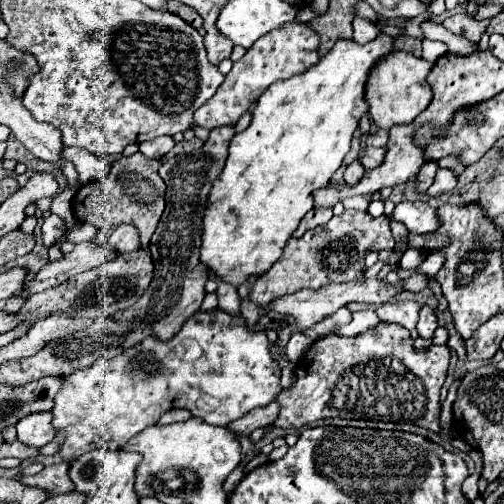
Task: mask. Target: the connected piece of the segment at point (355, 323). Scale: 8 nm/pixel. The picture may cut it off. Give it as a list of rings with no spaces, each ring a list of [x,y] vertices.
[[[364,308],[364,310],[354,310],[352,312],[352,322],[342,326],[340,330],[336,330],[336,334],[340,336],[354,336],[354,334],[360,334],[360,332],[366,332],[374,326],[380,324],[380,318],[370,310],[370,308]]]

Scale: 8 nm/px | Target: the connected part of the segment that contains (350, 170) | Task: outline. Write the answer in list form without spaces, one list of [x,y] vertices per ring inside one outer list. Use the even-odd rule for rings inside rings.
[[[354,160],[352,164],[346,166],[346,170],[344,170],[344,180],[346,180],[348,184],[356,184],[356,182],[362,178],[362,174],[364,174],[362,164],[358,164],[358,160]]]

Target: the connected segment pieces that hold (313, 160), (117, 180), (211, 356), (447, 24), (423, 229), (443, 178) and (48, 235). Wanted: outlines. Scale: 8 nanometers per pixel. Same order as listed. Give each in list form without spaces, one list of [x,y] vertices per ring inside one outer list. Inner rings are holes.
[[[378,34],[366,44],[340,38],[332,50],[318,60],[318,64],[290,80],[274,82],[258,98],[250,126],[232,138],[226,166],[212,186],[210,202],[202,218],[204,234],[200,260],[224,282],[240,286],[248,276],[264,274],[282,256],[282,250],[298,228],[298,222],[314,208],[310,194],[330,182],[332,174],[348,154],[352,134],[358,128],[360,118],[368,114],[366,80],[370,70],[390,52],[394,52],[394,38],[388,34]]]
[[[136,152],[132,156],[122,156],[112,164],[110,174],[106,180],[94,180],[90,184],[84,184],[78,188],[78,192],[72,198],[72,210],[74,216],[80,222],[90,222],[96,228],[110,228],[118,226],[122,222],[130,222],[138,226],[142,248],[148,246],[156,224],[164,212],[164,182],[158,176],[158,168],[162,166],[162,160],[150,160],[142,156],[142,152]]]
[[[210,310],[190,316],[190,320],[186,320],[186,324],[180,328],[178,336],[170,340],[146,338],[140,342],[136,352],[124,350],[116,358],[96,360],[92,366],[64,376],[52,408],[54,430],[64,434],[58,456],[66,462],[74,462],[78,456],[94,448],[122,448],[122,444],[144,428],[154,426],[158,418],[172,408],[186,408],[194,416],[202,416],[212,426],[232,424],[252,408],[266,406],[278,396],[278,392],[282,392],[280,366],[272,358],[270,348],[272,342],[266,338],[266,334],[250,330],[242,316],[232,318],[222,310]]]
[[[454,14],[450,18],[446,18],[442,22],[444,28],[448,28],[452,34],[460,34],[462,38],[468,38],[472,42],[478,42],[480,40],[480,34],[486,30],[490,20],[484,20],[484,22],[478,22],[474,18],[470,18],[468,14]]]
[[[400,202],[396,204],[392,218],[402,222],[412,234],[428,234],[438,228],[434,208],[424,202]]]
[[[438,168],[434,184],[428,188],[430,196],[440,196],[444,192],[450,192],[456,186],[456,176],[450,168]]]
[[[50,214],[44,224],[42,224],[42,232],[44,232],[44,246],[48,248],[54,240],[58,240],[62,236],[62,226],[64,226],[64,220],[56,214]]]

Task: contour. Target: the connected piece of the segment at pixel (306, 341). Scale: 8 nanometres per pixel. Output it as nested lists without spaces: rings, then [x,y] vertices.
[[[294,332],[294,334],[290,336],[290,340],[286,342],[286,348],[284,348],[286,358],[292,360],[292,362],[298,362],[298,360],[302,358],[306,346],[310,346],[310,344],[312,344],[312,338],[310,338],[310,336],[304,336],[304,334],[300,334],[300,332]]]

